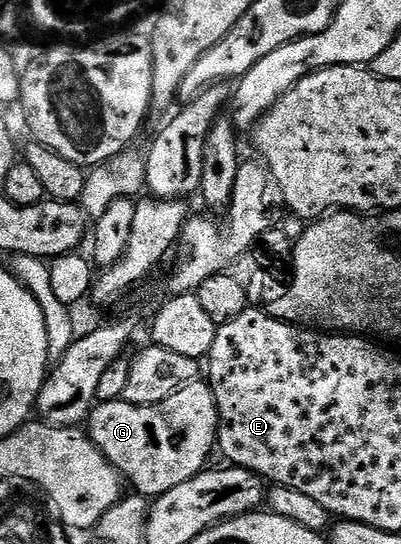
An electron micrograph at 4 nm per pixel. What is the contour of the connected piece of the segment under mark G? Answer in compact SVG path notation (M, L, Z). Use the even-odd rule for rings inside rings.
M198 378L158 404L132 404L124 398L100 401L89 413L87 431L94 446L104 454L107 462L111 462L115 471L121 473L128 487L129 484L133 487L130 489L136 495L156 498L195 478L210 463L209 455L215 452L217 442L217 407L208 383Z

